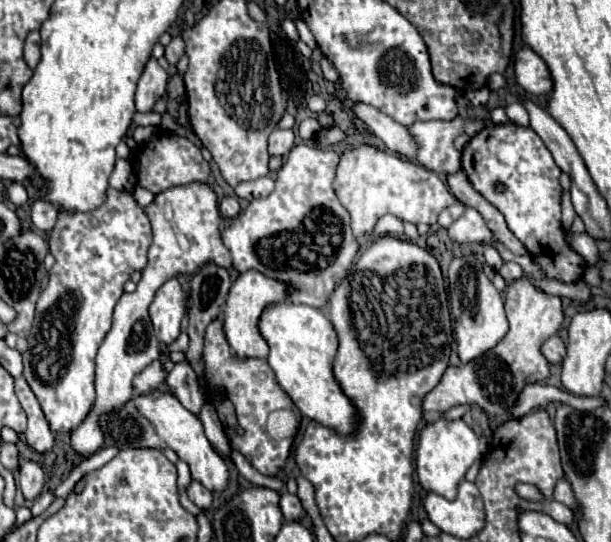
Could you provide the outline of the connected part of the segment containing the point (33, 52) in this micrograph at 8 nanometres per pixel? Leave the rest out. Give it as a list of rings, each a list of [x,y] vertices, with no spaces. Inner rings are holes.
[[[32,31],[24,45],[24,61],[28,63],[30,69],[34,69],[38,65],[38,59],[40,59],[40,33]]]

